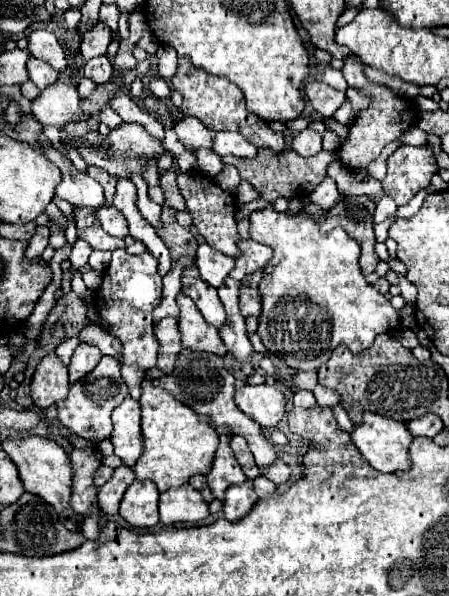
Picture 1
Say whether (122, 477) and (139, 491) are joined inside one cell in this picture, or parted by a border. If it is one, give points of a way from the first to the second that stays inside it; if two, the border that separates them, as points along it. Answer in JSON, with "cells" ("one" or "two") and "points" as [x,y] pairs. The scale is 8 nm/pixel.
{"cells":"two","points":[[119,513],[121,500],[123,499],[123,496],[125,495],[127,488],[136,479]]}

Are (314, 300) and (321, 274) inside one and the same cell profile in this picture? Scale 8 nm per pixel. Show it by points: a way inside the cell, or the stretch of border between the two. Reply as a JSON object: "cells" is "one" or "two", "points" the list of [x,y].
{"cells":"one","points":[[319,288]]}

